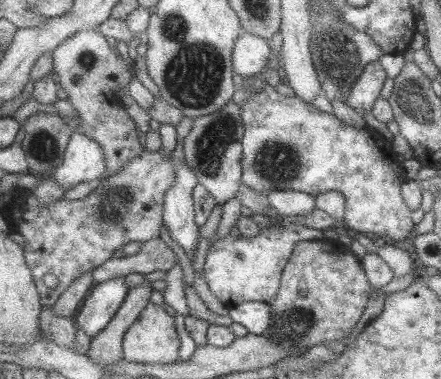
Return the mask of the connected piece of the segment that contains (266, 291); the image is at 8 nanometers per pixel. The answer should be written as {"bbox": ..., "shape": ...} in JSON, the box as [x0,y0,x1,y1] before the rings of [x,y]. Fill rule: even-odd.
{"bbox":[204,223,325,309],"shape":[[[296,223],[281,228],[264,227],[262,233],[254,237],[248,237],[237,228],[213,243],[204,267],[211,291],[229,309],[248,301],[271,304],[281,292],[286,264],[298,242],[325,239],[322,230]]]}

